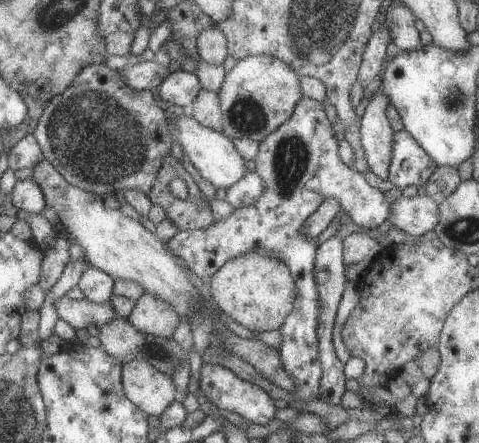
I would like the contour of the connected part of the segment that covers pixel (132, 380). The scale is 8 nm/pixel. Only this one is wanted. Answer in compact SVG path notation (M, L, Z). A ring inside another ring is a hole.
M133 360L123 364L120 380L127 398L147 416L159 417L179 398L172 376L165 376L145 361Z

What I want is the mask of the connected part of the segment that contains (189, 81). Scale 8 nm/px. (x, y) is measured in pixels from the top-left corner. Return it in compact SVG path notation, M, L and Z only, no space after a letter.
M177 68L161 82L156 91L163 101L188 110L191 108L195 96L199 94L199 90L201 90L201 86L197 76L193 72Z

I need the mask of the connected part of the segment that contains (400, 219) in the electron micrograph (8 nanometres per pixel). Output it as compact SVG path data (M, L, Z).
M399 196L389 204L389 224L411 237L433 231L437 222L437 204L425 196Z

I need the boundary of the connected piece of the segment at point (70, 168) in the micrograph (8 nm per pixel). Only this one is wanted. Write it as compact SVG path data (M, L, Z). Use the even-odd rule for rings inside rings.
M104 62L90 65L73 78L73 85L64 94L45 105L44 113L33 133L43 148L46 160L73 186L88 191L89 194L96 194L99 198L124 188L149 196L163 158L171 152L172 142L167 114L157 106L152 95L150 91L131 90L119 71L113 70Z

